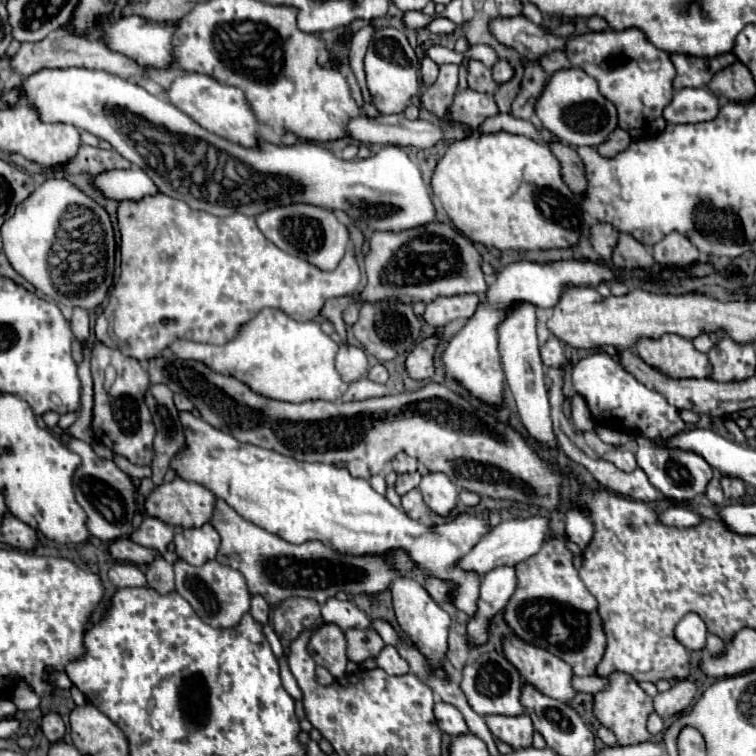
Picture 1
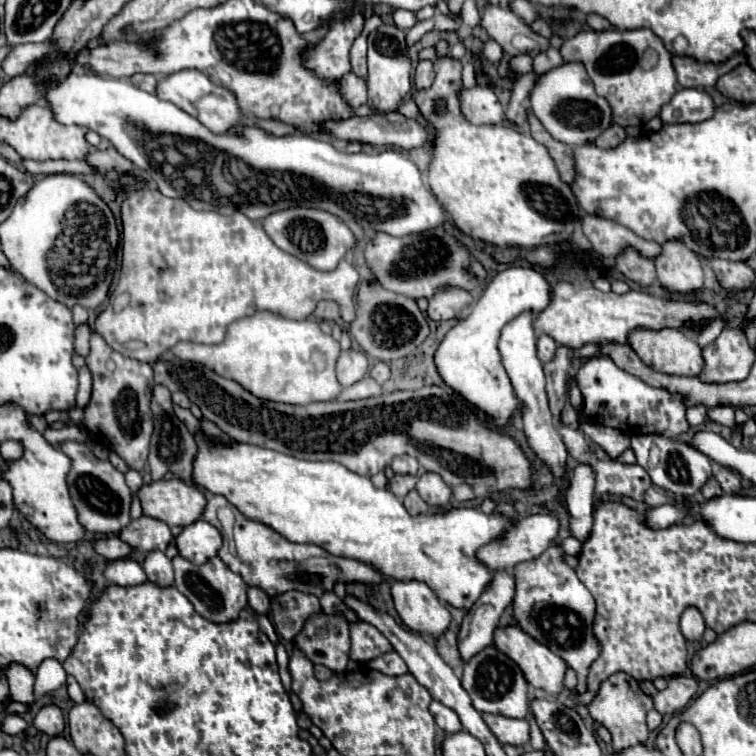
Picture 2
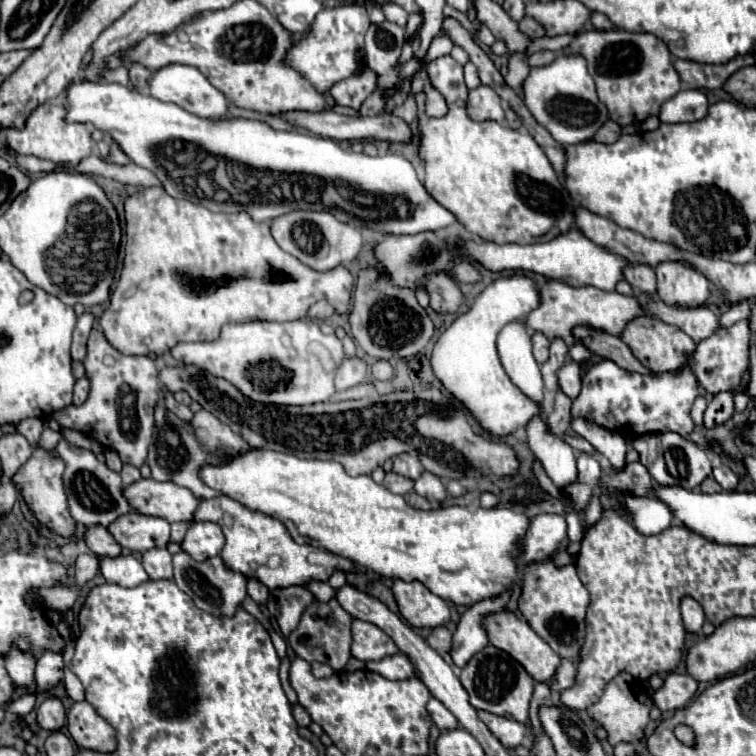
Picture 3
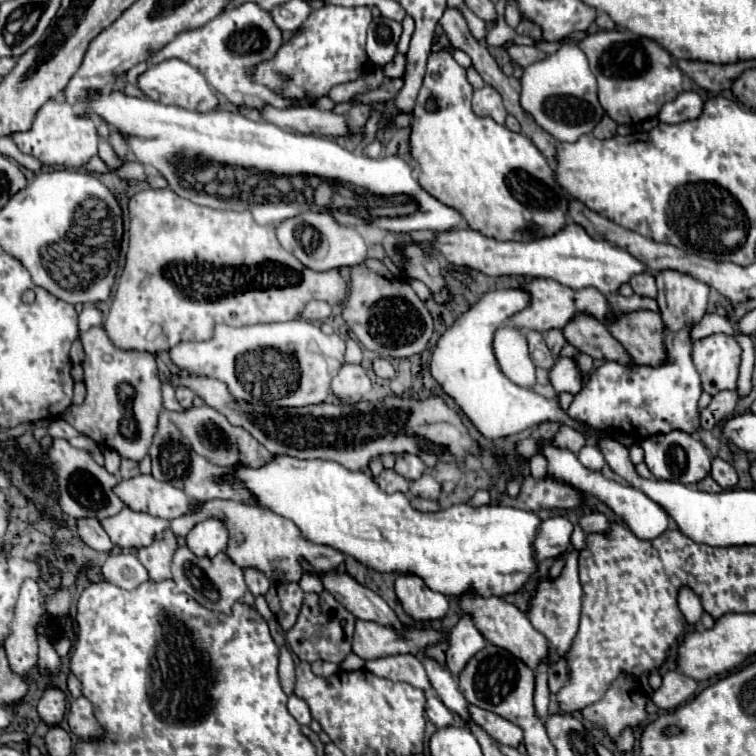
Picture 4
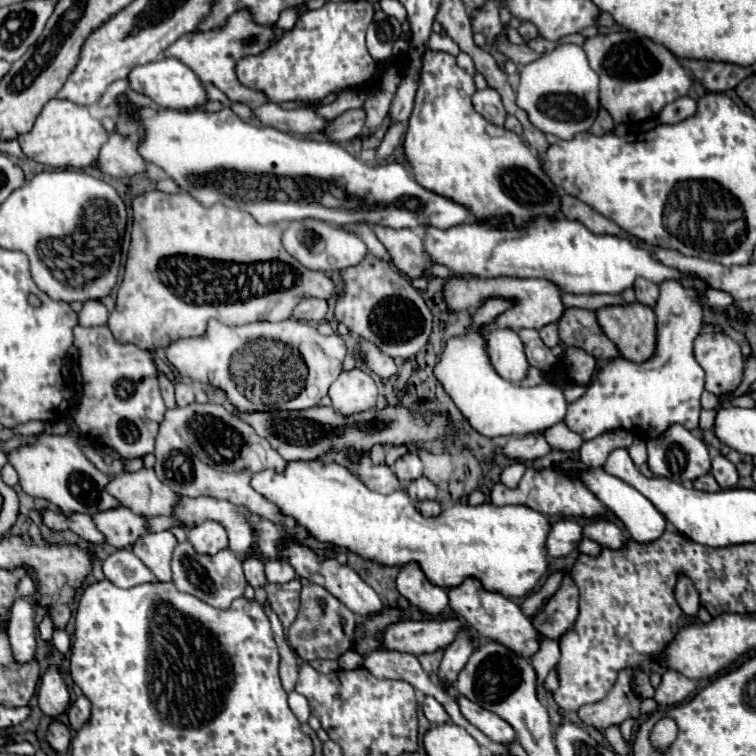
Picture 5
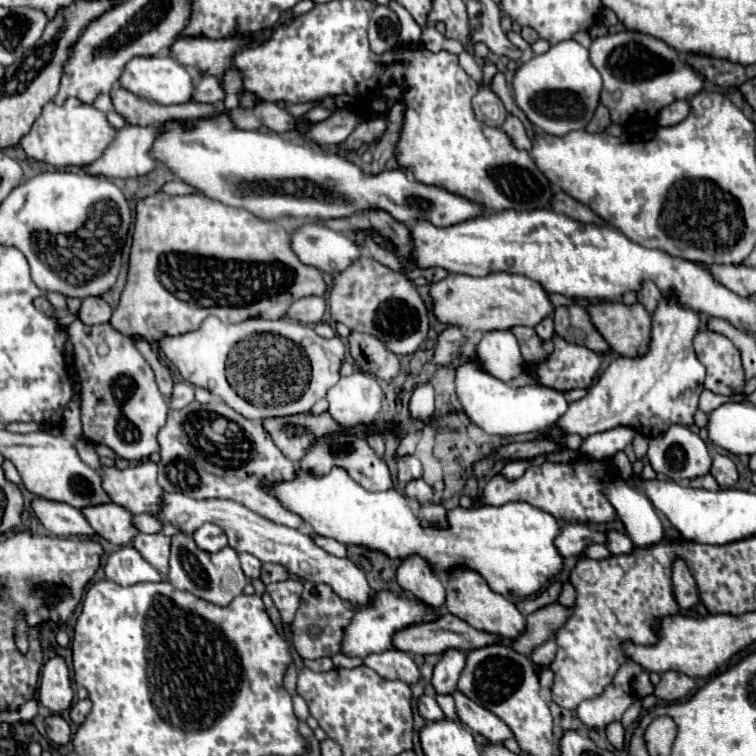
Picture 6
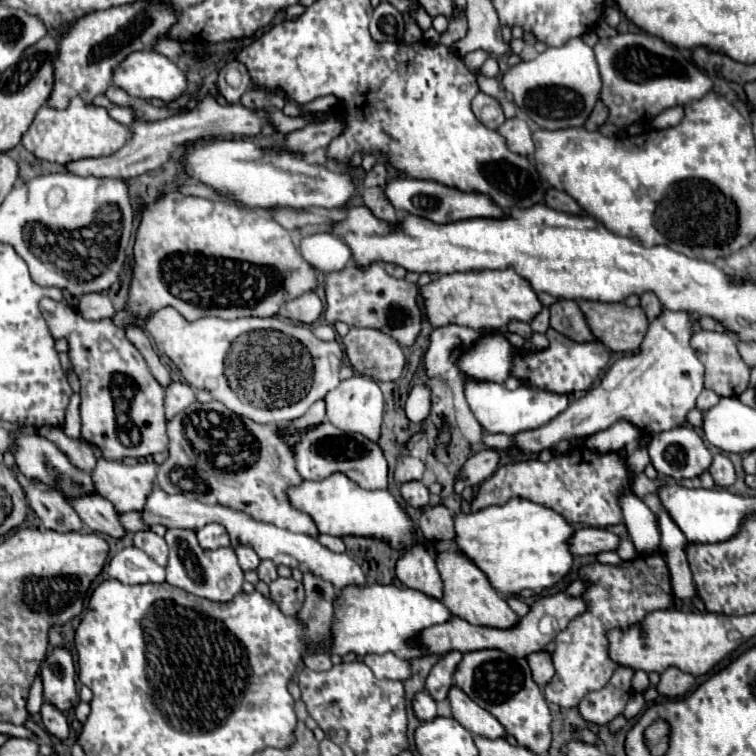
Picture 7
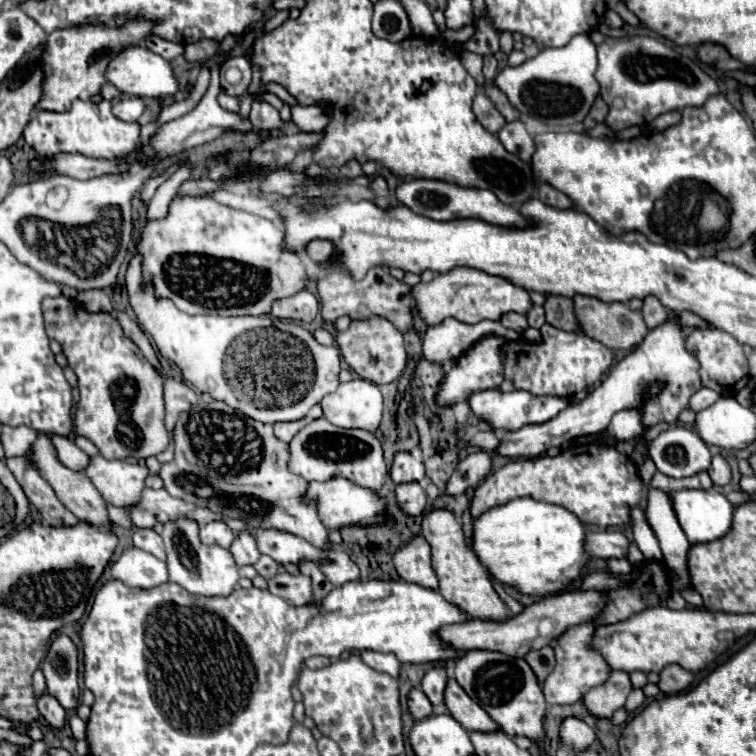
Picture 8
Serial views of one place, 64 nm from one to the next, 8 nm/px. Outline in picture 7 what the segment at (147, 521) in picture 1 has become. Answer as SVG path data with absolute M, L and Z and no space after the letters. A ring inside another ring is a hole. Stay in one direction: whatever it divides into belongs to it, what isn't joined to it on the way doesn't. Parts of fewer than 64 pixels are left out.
M98 492L96 494L82 494L76 498L66 498L70 506L76 510L84 526L92 532L102 532L114 538L124 536L124 528L118 522L118 510Z

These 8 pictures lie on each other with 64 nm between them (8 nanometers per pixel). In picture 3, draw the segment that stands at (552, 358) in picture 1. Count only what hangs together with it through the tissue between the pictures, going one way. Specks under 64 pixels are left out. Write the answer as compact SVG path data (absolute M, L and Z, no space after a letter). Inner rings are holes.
M540 332L532 334L532 350L538 364L544 364L548 360L548 346L550 346L550 340L546 336L542 336Z

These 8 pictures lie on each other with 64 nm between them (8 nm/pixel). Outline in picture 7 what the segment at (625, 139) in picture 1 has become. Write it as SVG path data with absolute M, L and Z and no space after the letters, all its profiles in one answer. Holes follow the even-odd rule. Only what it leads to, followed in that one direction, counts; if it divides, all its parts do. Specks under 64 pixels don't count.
M598 100L594 110L592 110L592 114L590 114L590 118L586 120L584 128L586 130L598 130L598 126L602 126L606 120L608 120L608 108L604 106L602 100Z

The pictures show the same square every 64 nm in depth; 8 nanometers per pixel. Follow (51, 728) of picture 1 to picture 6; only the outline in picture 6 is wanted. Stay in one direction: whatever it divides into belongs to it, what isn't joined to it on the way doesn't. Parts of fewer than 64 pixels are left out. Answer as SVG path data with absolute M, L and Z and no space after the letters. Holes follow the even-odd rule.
M62 656L50 658L40 674L38 700L54 714L62 714L72 706L74 690L70 684L70 668Z

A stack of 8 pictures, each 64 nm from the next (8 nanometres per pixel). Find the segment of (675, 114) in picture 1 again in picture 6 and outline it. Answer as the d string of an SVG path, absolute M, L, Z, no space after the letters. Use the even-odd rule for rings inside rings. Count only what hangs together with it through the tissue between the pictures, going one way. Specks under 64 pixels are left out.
M676 100L674 104L662 108L662 112L658 114L656 118L656 124L658 126L674 126L678 122L682 122L690 112L690 106L686 100Z

